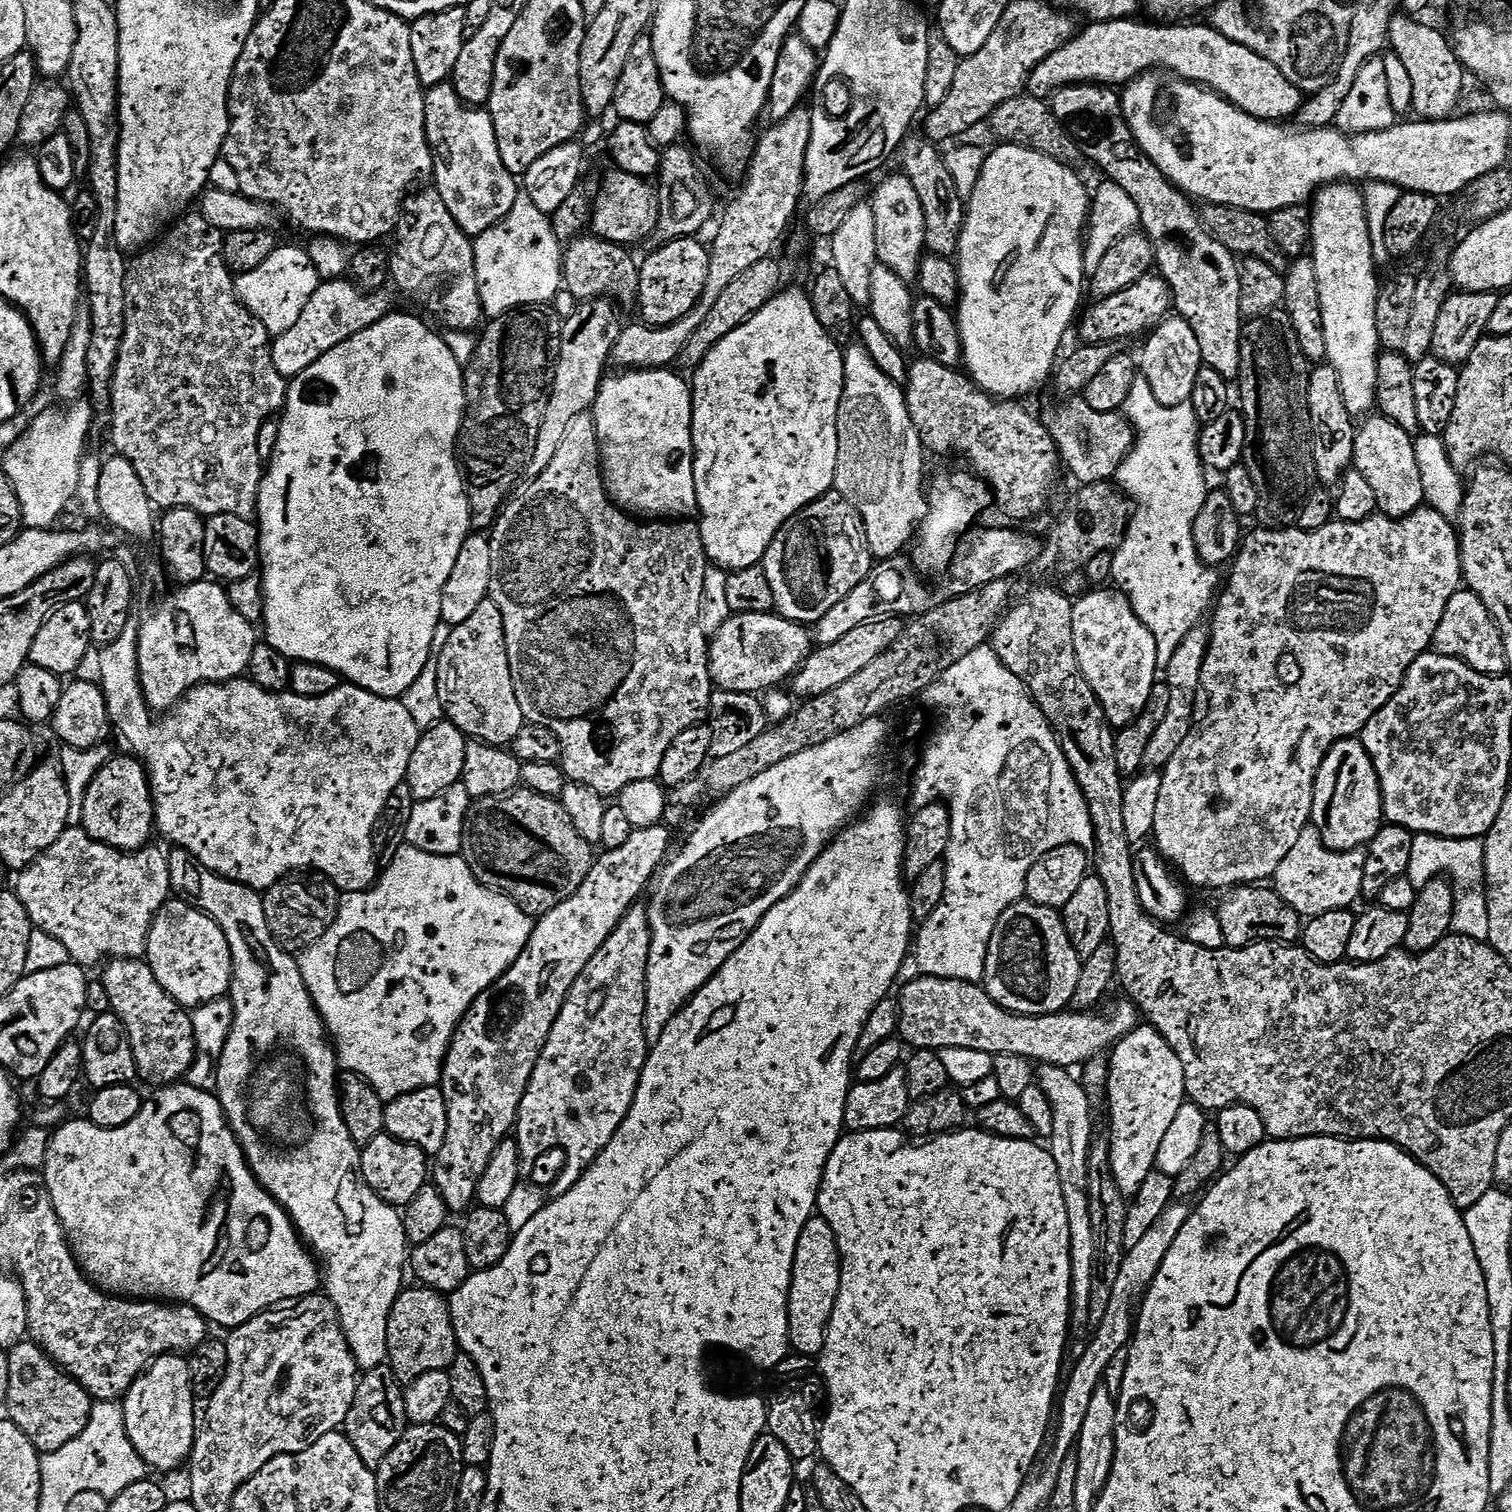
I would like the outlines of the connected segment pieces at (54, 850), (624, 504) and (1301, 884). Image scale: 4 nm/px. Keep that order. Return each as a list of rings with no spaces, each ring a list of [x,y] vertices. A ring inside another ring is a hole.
[[[69,826],[43,856],[19,873],[20,881],[14,885],[16,897],[28,908],[28,917],[41,933],[56,937],[66,944],[66,914],[72,914],[66,904],[70,898],[62,890],[62,884],[78,880],[78,886],[88,880],[94,892],[104,892],[104,914],[110,910],[114,948],[118,944],[118,958],[140,958],[149,947],[148,935],[160,909],[167,905],[174,885],[170,878],[169,853],[147,846],[140,851],[120,851],[102,844],[83,827]]]
[[[663,368],[624,370],[616,375],[620,376],[609,375],[601,383],[596,403],[590,409],[600,443],[604,491],[609,500],[621,512],[656,522],[695,517],[698,509],[692,461],[692,390],[689,381]]]
[[[1306,827],[1298,842],[1294,842],[1294,850],[1290,850],[1286,858],[1282,858],[1274,877],[1274,890],[1304,918],[1326,914],[1327,911],[1338,908],[1351,909],[1355,900],[1362,896],[1362,874],[1367,857],[1364,848],[1335,852],[1324,845],[1324,840],[1315,827]]]

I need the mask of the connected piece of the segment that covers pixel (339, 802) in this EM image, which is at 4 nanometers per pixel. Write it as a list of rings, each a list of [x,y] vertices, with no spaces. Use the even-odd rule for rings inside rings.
[[[237,678],[234,680],[225,680],[223,682],[209,682],[206,684],[198,684],[195,688],[191,688],[189,692],[184,693],[184,697],[180,699],[174,709],[176,715],[176,728],[174,726],[175,739],[170,744],[170,755],[166,772],[172,775],[172,780],[176,783],[176,788],[163,786],[154,793],[155,799],[155,827],[158,829],[159,835],[162,834],[176,848],[185,848],[194,859],[197,865],[204,872],[215,872],[216,875],[224,877],[225,880],[233,880],[235,884],[243,884],[245,888],[253,890],[267,890],[281,883],[285,879],[287,872],[296,872],[299,868],[317,868],[324,876],[329,876],[338,887],[341,893],[350,892],[367,892],[378,879],[378,867],[376,868],[376,823],[380,820],[380,815],[384,812],[384,803],[391,798],[396,792],[396,787],[405,783],[408,767],[410,766],[410,758],[414,754],[414,750],[418,746],[422,735],[422,728],[416,725],[416,720],[412,717],[410,709],[404,705],[405,701],[400,698],[389,698],[387,696],[376,696],[373,692],[369,692],[367,688],[357,688],[355,684],[347,682],[341,683],[339,688],[334,689],[330,694],[319,696],[318,698],[306,698],[305,696],[297,696],[291,690],[282,692],[267,692],[262,686],[258,686],[250,678]]]

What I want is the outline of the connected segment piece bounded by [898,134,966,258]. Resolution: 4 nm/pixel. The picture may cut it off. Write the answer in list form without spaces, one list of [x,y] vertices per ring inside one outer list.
[[[909,134],[900,143],[898,157],[903,175],[910,178],[914,191],[922,202],[922,218],[926,218],[924,247],[931,255],[955,257],[960,250],[960,235],[964,229],[966,200],[955,186],[954,178],[945,164],[937,145],[923,134]]]

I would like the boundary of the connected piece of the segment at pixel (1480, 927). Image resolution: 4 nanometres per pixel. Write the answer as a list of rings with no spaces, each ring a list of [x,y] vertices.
[[[1413,835],[1410,866],[1406,875],[1417,890],[1432,880],[1447,877],[1454,894],[1452,932],[1458,936],[1469,936],[1472,940],[1487,941],[1490,934],[1490,910],[1484,875],[1484,846],[1479,839],[1445,840],[1443,836]]]

